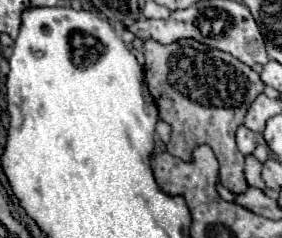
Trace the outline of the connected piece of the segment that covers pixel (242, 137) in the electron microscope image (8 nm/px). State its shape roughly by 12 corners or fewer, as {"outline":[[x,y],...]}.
{"outline":[[240,126],[236,144],[244,156],[256,148],[256,134]]}

